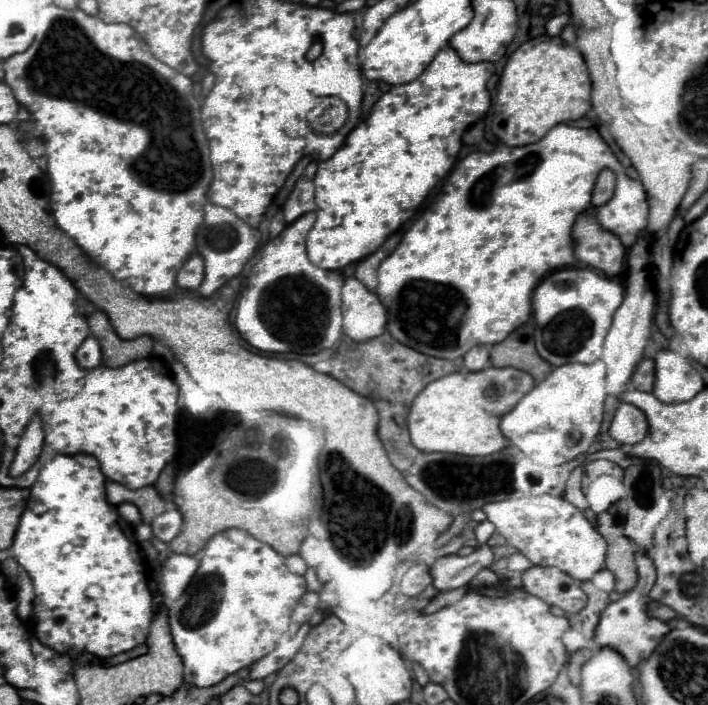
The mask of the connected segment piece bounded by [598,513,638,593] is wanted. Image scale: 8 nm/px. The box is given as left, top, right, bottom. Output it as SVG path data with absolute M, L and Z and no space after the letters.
M610 513L598 515L598 531L602 537L606 537L608 553L606 553L606 569L610 569L616 575L616 591L624 593L630 591L636 581L636 565L634 565L634 543L628 539L620 525L614 523L614 517Z

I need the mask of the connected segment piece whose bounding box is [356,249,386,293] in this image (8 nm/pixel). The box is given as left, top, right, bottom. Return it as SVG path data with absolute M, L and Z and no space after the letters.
M378 249L376 253L372 253L372 255L368 255L366 259L362 259L360 263L358 263L358 267L356 267L356 277L374 293L376 291L376 285L378 285L378 267L380 267L380 263L384 261L384 257L386 257L386 253L382 251L382 249Z

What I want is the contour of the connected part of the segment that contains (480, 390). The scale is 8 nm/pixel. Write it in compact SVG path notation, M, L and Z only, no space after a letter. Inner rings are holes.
M488 367L476 373L452 373L426 385L414 399L408 427L412 443L426 453L454 453L454 455L492 455L508 447L500 431L500 417L508 413L530 389L534 387L532 375L514 367Z

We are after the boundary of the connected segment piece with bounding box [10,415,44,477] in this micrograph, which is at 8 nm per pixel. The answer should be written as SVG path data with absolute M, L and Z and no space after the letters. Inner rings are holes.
M34 415L30 419L30 423L26 425L24 433L22 433L22 439L20 439L20 445L18 445L14 463L10 467L10 475L12 477L18 477L24 471L28 471L36 463L36 459L38 459L38 455L42 451L42 445L44 445L42 419L40 419L40 415Z

